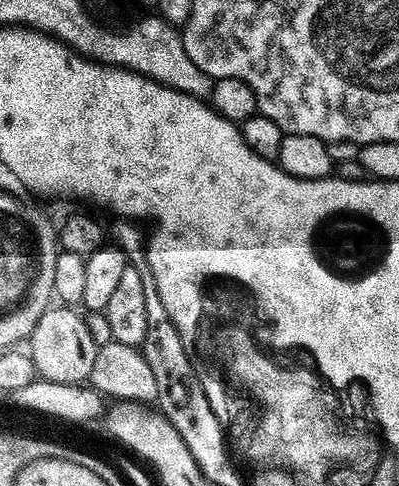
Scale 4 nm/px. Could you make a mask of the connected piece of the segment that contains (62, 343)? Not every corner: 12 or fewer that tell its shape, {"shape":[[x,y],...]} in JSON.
{"shape":[[73,307],[39,321],[27,349],[40,380],[84,386],[99,341]]}

